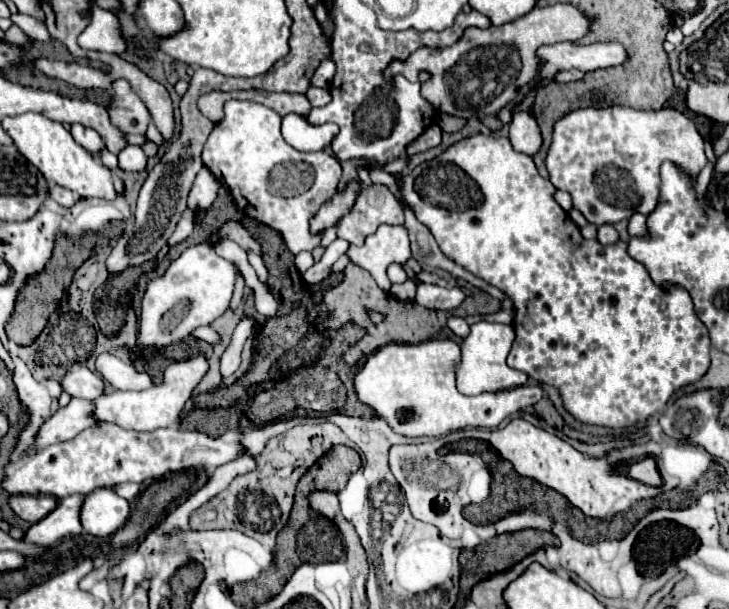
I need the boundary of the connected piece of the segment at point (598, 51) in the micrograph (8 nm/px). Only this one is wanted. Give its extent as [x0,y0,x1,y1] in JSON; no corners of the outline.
[497,42,625,124]

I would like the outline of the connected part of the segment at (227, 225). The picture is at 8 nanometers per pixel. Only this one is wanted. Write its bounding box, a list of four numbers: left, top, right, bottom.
[217,220,263,256]

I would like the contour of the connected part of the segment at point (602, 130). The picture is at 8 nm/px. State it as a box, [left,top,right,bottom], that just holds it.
[547,106,707,226]

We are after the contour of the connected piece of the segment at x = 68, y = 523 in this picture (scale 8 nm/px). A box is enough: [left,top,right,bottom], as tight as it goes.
[21,494,83,546]

